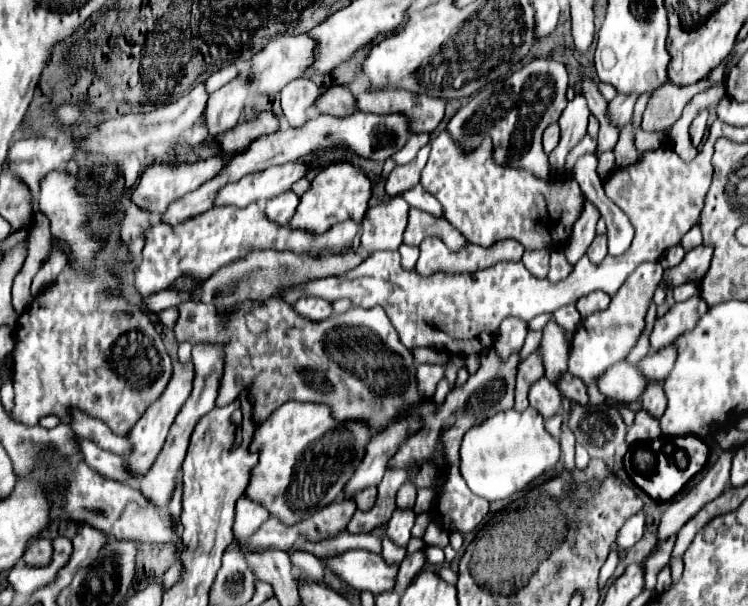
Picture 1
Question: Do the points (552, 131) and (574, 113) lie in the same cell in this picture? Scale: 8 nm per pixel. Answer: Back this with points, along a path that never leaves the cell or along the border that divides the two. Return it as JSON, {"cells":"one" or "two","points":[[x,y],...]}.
{"cells":"two","points":[[549,156],[550,153],[552,153],[552,151],[557,147],[557,142],[559,142],[560,140],[560,128],[558,122]]}

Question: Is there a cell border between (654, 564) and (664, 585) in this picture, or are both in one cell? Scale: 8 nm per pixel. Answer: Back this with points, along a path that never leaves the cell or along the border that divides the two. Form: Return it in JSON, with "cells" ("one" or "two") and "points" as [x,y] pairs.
{"cells":"two","points":[[655,591],[658,573],[660,573],[660,571],[664,568],[664,565],[669,564]]}

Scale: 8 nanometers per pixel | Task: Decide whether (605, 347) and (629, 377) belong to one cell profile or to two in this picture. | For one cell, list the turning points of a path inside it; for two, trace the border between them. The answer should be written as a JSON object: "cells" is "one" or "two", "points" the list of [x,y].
{"cells":"two","points":[[595,383],[612,365],[624,360]]}

